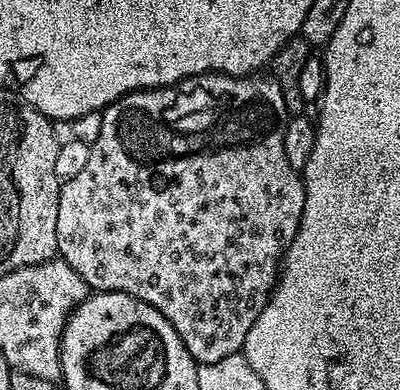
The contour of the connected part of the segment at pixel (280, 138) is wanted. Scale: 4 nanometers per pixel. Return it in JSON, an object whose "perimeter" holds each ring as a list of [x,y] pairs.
{"perimeter":[[[254,74],[250,75],[194,75],[188,79],[182,79],[180,83],[174,83],[168,87],[153,87],[145,91],[131,91],[127,95],[122,95],[116,103],[111,103],[102,110],[102,126],[101,133],[98,134],[95,143],[90,144],[87,160],[83,163],[83,168],[76,175],[71,175],[62,180],[59,189],[59,204],[57,205],[57,245],[59,246],[58,254],[69,265],[73,265],[73,269],[77,269],[77,273],[81,273],[81,277],[86,281],[88,288],[100,291],[116,291],[117,293],[125,293],[134,299],[145,301],[153,309],[157,309],[161,313],[161,317],[165,317],[165,321],[169,321],[169,325],[173,325],[173,329],[181,337],[181,341],[185,345],[185,349],[195,358],[196,364],[216,363],[230,355],[238,355],[245,345],[245,337],[249,337],[249,329],[253,329],[253,321],[257,321],[257,317],[261,317],[261,309],[265,309],[265,305],[271,299],[271,292],[275,289],[275,284],[279,278],[283,256],[287,253],[287,247],[295,240],[297,229],[303,220],[303,210],[305,209],[305,189],[303,188],[303,176],[300,172],[293,169],[293,165],[289,165],[289,161],[285,158],[285,129],[289,112],[285,105],[285,97],[281,97],[281,89],[277,85],[277,81],[273,77],[267,79],[255,79]]]}

